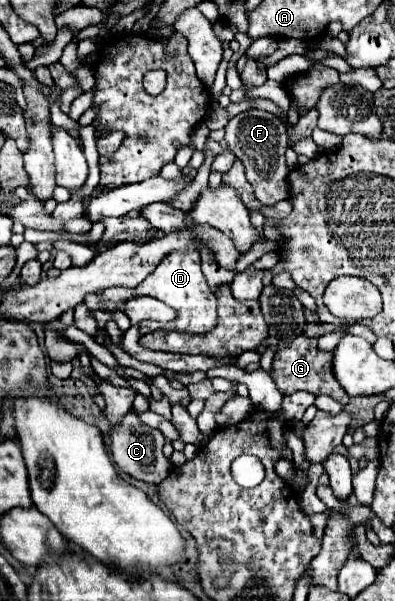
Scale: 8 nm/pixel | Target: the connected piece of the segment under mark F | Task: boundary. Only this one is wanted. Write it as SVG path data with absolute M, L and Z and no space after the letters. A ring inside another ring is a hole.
M251 108L243 114L233 116L225 126L225 142L233 150L233 154L243 162L247 180L253 186L255 196L261 204L273 206L289 196L289 188L287 188L289 168L285 162L287 130L285 124L275 114Z

